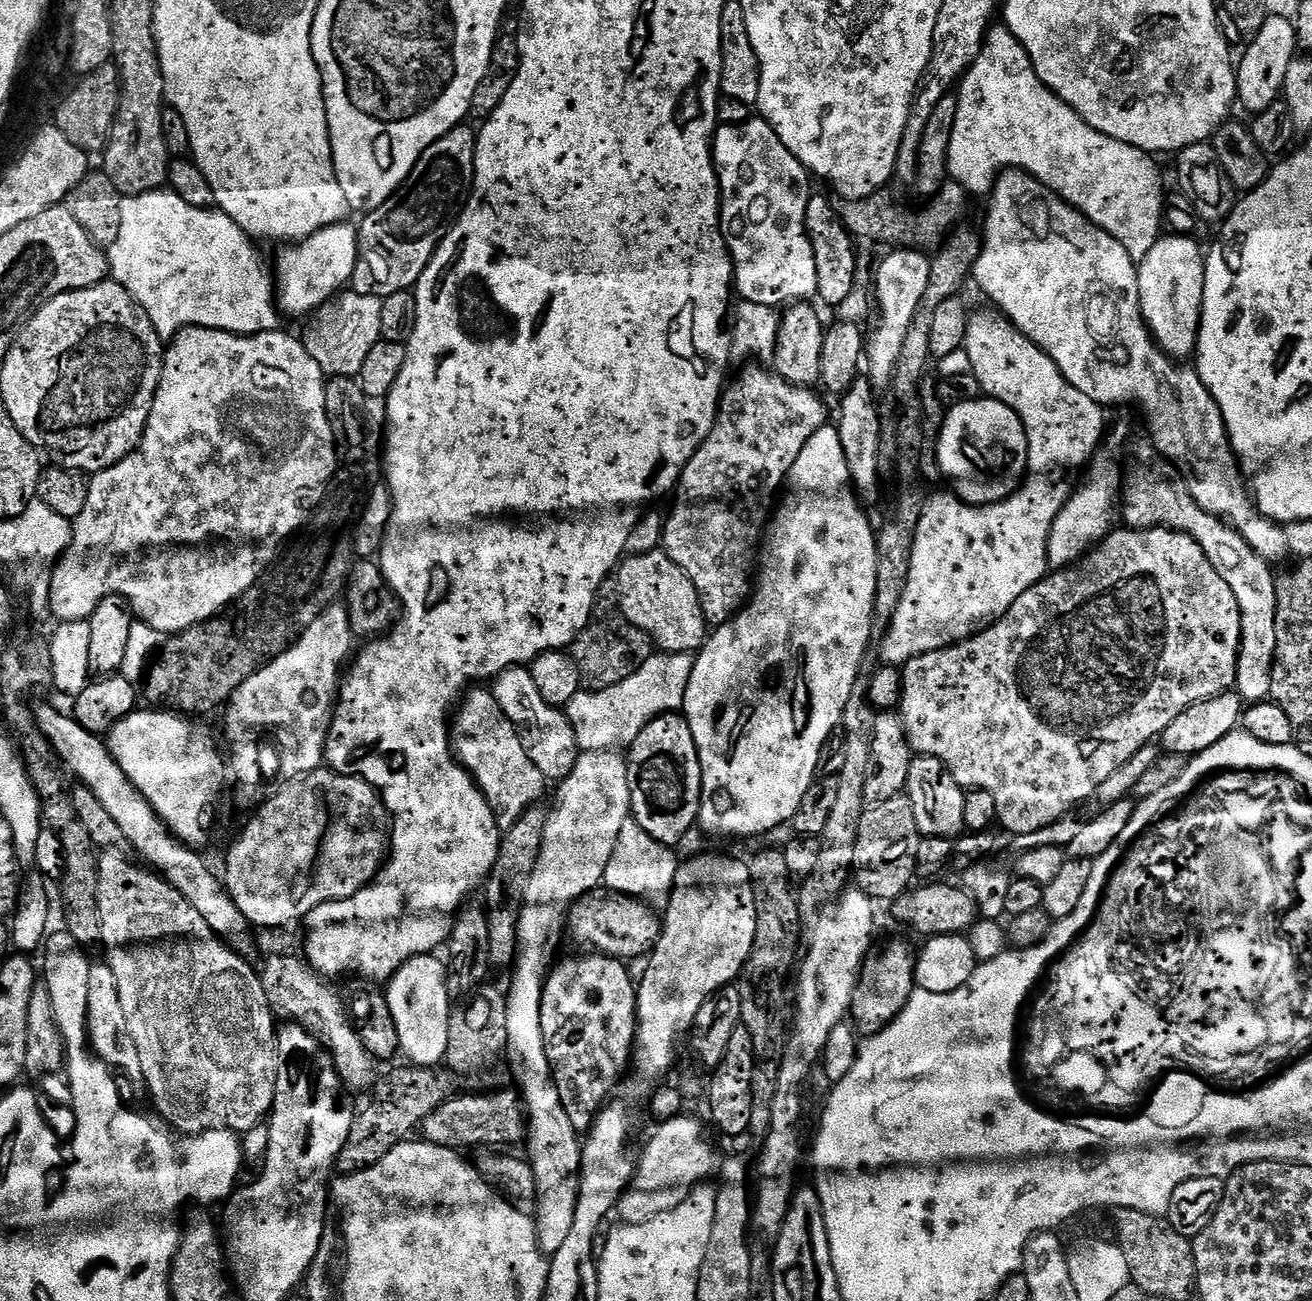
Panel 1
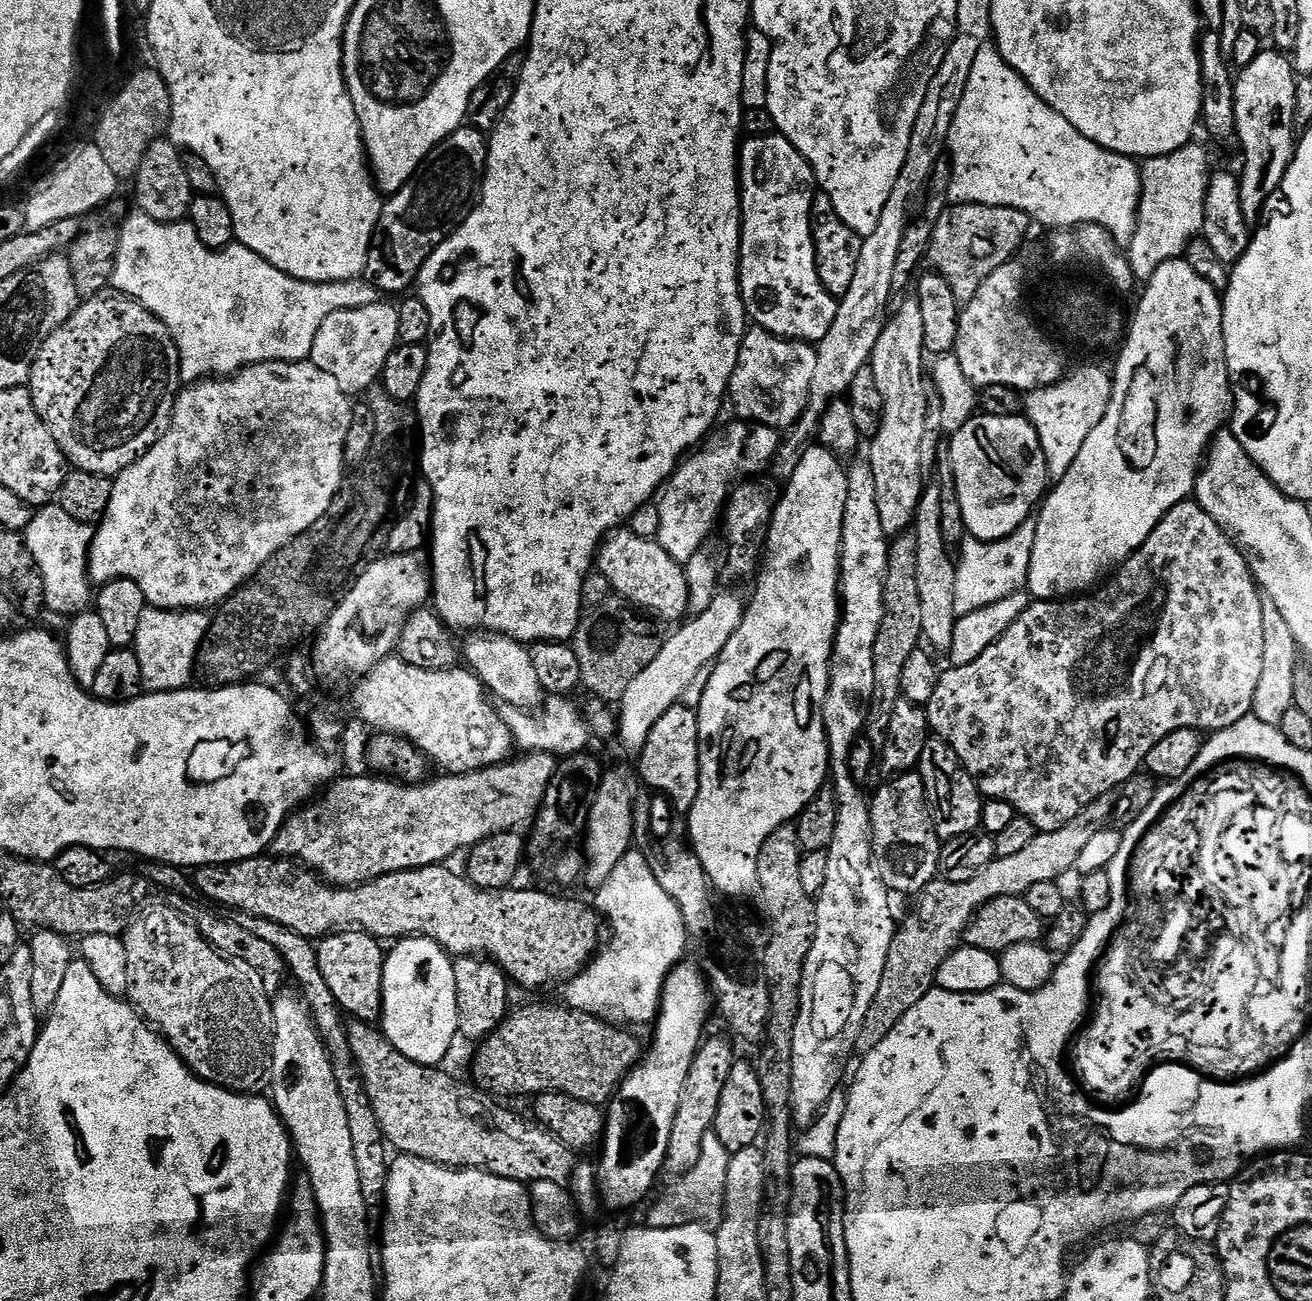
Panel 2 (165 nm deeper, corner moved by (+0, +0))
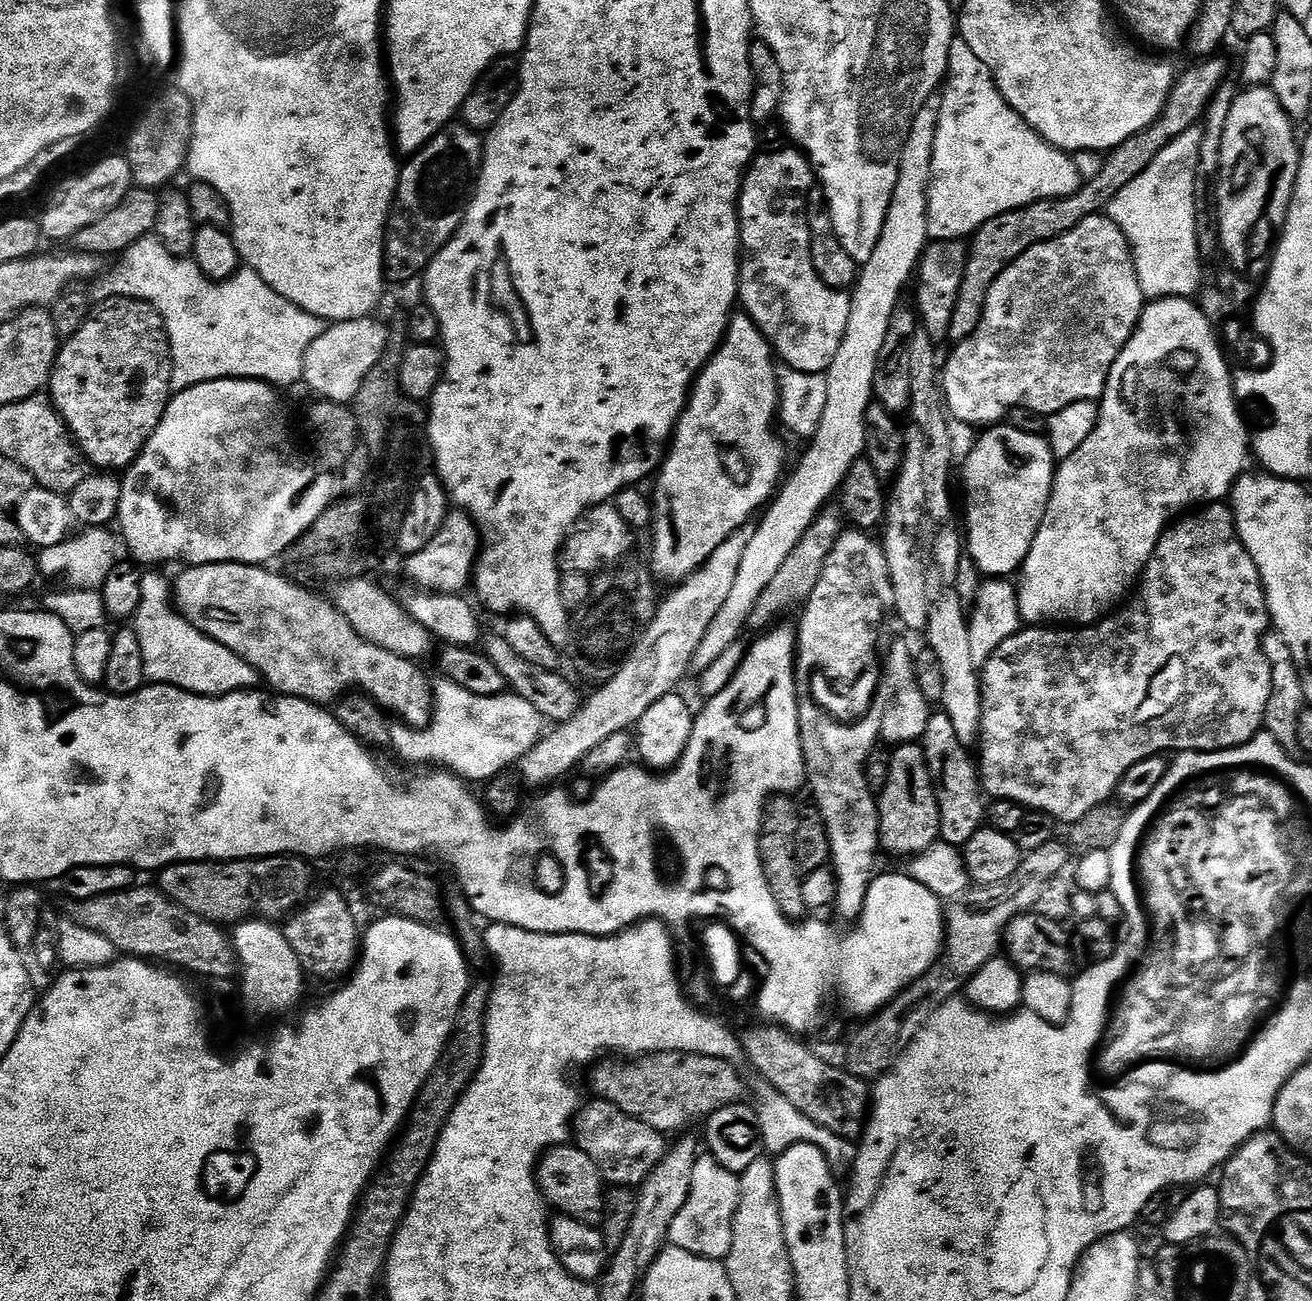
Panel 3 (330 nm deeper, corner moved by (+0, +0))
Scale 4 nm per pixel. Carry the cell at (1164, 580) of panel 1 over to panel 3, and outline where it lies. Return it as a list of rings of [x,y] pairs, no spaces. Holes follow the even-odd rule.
[[[1217,502],[1195,514],[1177,519],[1160,535],[1134,595],[1119,610],[1087,626],[1021,627],[1006,638],[982,665],[980,701],[984,713],[980,718],[978,772],[983,791],[989,797],[1021,804],[1026,810],[1050,814],[1061,825],[1070,826],[1078,822],[1082,814],[1090,814],[1094,806],[1109,803],[1122,774],[1126,774],[1134,762],[1142,762],[1142,758],[1168,752],[1225,752],[1228,748],[1237,748],[1250,742],[1265,727],[1264,714],[1272,694],[1272,664],[1267,654],[1260,649],[1264,644],[1264,631],[1269,631],[1269,628],[1268,599],[1264,597],[1264,584],[1260,580],[1258,566],[1254,566],[1254,558],[1250,558],[1242,546],[1231,511],[1223,503]]]

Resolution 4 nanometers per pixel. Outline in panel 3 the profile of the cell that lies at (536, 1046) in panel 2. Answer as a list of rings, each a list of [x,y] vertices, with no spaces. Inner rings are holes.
[[[653,1052],[647,1056],[632,1059],[604,1058],[591,1069],[592,1088],[597,1097],[609,1100],[626,1114],[646,1122],[654,1130],[665,1134],[680,1134],[685,1131],[687,1124],[705,1118],[724,1108],[727,1104],[739,1104],[745,1099],[744,1084],[740,1081],[741,1069],[729,1060],[700,1056],[696,1052]]]

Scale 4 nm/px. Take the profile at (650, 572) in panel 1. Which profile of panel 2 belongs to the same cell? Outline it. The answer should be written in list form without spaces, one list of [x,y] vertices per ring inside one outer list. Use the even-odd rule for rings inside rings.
[[[616,530],[598,549],[598,568],[608,584],[632,604],[661,616],[664,620],[685,619],[688,612],[688,580],[681,567],[656,540],[638,538],[631,530]]]

